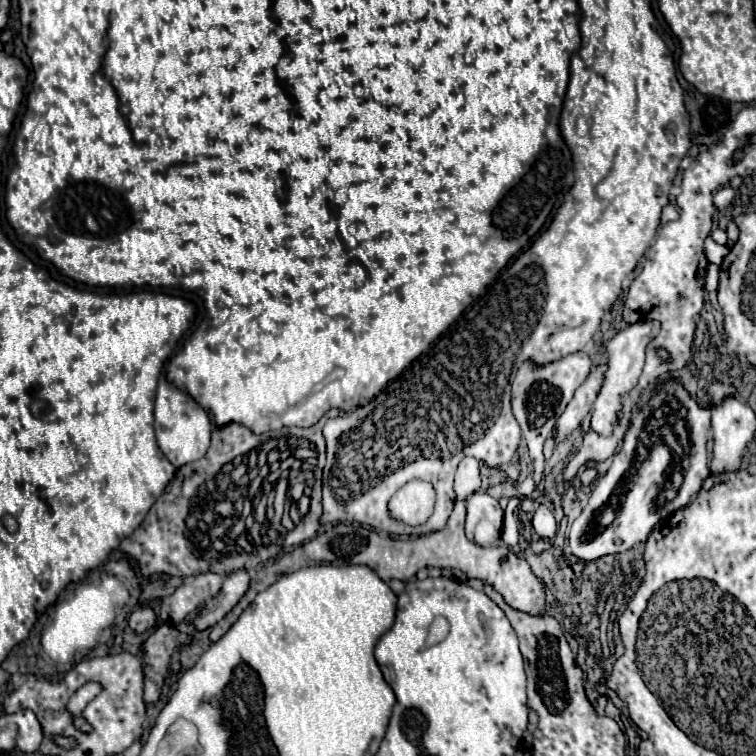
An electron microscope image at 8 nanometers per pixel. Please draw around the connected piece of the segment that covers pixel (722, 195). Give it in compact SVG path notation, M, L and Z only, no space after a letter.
M723 187L721 191L717 191L715 193L715 207L717 209L723 209L723 207L727 207L731 201L733 201L733 197L735 197L735 191L731 189L731 187Z

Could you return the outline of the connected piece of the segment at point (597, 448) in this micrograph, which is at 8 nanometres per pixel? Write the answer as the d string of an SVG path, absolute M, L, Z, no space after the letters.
M627 411L623 415L619 427L609 437L599 437L599 435L593 435L591 431L585 433L579 451L573 455L573 459L563 469L563 475L561 475L563 483L573 483L573 479L577 477L577 473L583 467L587 467L587 465L599 465L605 459L609 459L615 453L615 449L619 447L619 441L623 439L623 435L629 429L629 417L631 417L631 411Z

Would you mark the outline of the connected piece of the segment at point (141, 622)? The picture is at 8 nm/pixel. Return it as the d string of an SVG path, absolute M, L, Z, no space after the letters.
M143 607L143 609L137 609L137 611L133 611L133 613L129 615L129 627L131 627L133 631L153 629L155 619L157 619L157 615L153 613L153 609Z

